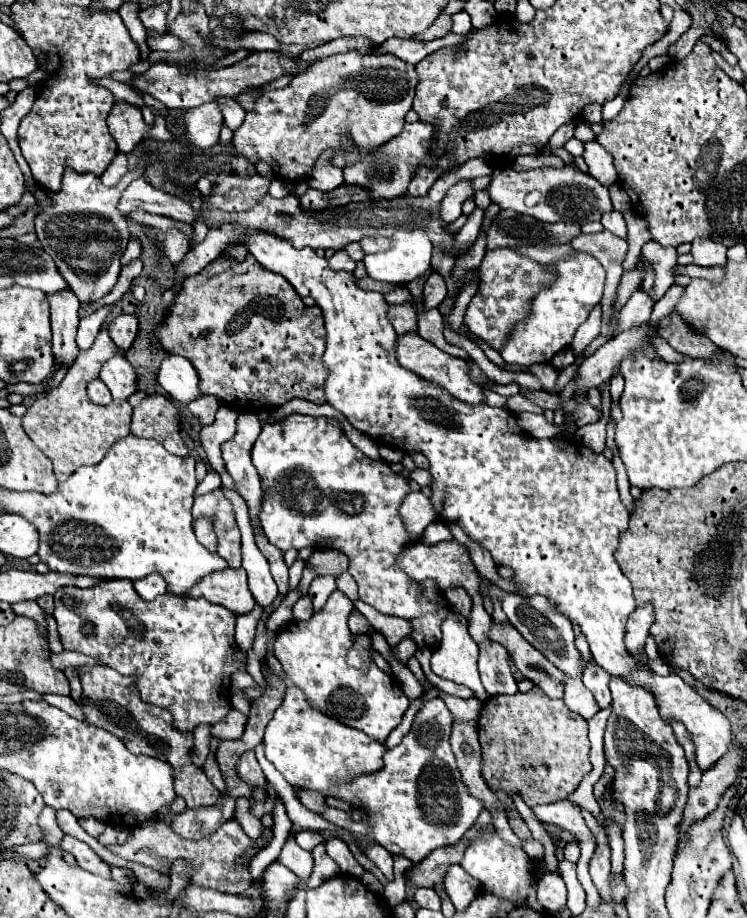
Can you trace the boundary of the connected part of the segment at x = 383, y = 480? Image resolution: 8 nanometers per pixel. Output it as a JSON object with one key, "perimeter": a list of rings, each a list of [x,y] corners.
{"perimeter":[[[290,414],[282,422],[270,422],[268,418],[262,418],[262,432],[252,448],[252,462],[260,474],[264,490],[260,524],[272,544],[276,544],[280,550],[300,550],[310,546],[344,552],[350,558],[352,568],[348,568],[348,572],[358,584],[360,600],[374,606],[382,614],[411,620],[422,616],[424,612],[432,612],[428,604],[420,604],[420,600],[416,600],[416,582],[396,568],[396,556],[410,544],[410,538],[398,516],[398,506],[410,492],[404,476],[394,474],[384,460],[370,460],[350,444],[340,428],[328,424],[326,418],[302,414]]]}

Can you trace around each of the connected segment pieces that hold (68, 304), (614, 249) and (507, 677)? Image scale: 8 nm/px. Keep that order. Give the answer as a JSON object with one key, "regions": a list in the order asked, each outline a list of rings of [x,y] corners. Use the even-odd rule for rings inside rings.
{"regions":[[[[70,288],[48,294],[48,302],[50,302],[50,310],[52,310],[54,360],[58,364],[70,366],[78,356],[76,328],[78,328],[78,322],[80,322],[80,316],[78,316],[80,302],[76,300],[76,296]]],[[[602,230],[598,234],[580,234],[570,242],[572,248],[576,250],[586,250],[594,252],[594,256],[600,260],[600,264],[606,270],[606,288],[604,288],[604,298],[602,298],[602,332],[584,351],[585,357],[592,355],[604,342],[608,340],[608,316],[614,304],[616,296],[616,286],[622,276],[622,262],[628,252],[628,240],[620,238],[608,230]]],[[[488,642],[486,646],[480,646],[480,658],[478,658],[480,678],[488,694],[516,694],[516,680],[510,672],[508,656],[496,642]]]]}

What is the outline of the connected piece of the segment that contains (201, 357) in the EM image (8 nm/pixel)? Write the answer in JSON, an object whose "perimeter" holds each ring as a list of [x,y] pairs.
{"perimeter":[[[254,256],[236,262],[218,258],[202,272],[188,276],[180,294],[174,300],[164,324],[156,328],[162,348],[170,354],[188,358],[200,376],[202,394],[212,394],[240,412],[260,412],[278,408],[292,398],[304,398],[314,404],[324,404],[324,316],[318,306],[306,306],[296,290],[284,280],[260,268]]]}

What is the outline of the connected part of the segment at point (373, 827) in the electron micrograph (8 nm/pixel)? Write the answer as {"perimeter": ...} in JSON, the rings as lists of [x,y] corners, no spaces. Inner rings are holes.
{"perimeter":[[[440,698],[426,702],[418,710],[412,728],[402,738],[402,742],[398,746],[386,750],[386,754],[382,756],[384,766],[380,770],[376,770],[372,774],[354,776],[348,782],[336,780],[330,784],[330,788],[324,796],[344,800],[350,804],[350,808],[364,808],[362,822],[366,822],[370,828],[368,836],[374,842],[378,842],[380,846],[384,846],[390,854],[406,856],[414,864],[424,860],[424,856],[428,856],[436,848],[444,848],[444,846],[452,846],[452,844],[460,842],[460,838],[466,834],[466,830],[470,830],[476,824],[476,818],[482,812],[484,804],[478,798],[474,798],[468,792],[468,786],[462,782],[454,752],[448,742],[452,722],[454,720],[452,720],[450,710],[446,708],[446,704]]]}

